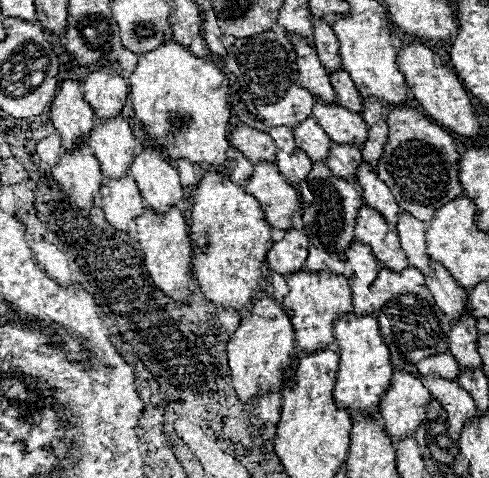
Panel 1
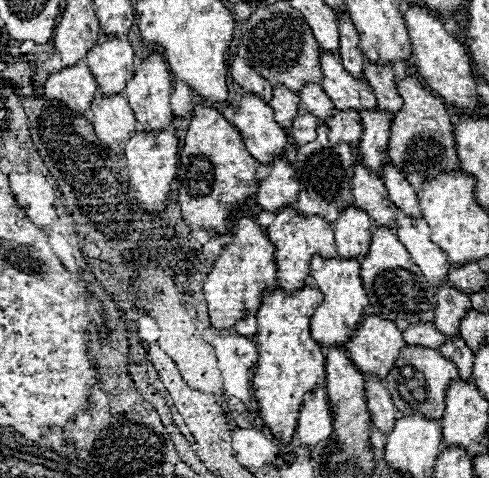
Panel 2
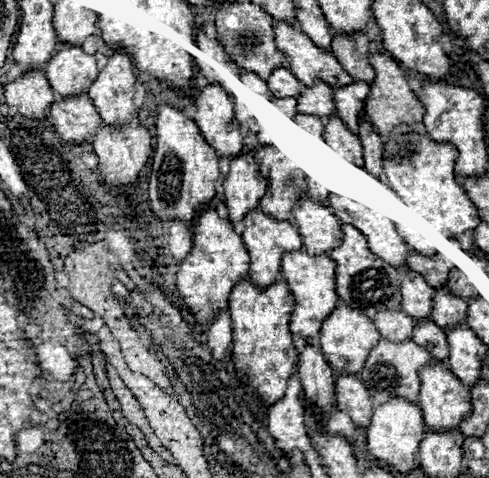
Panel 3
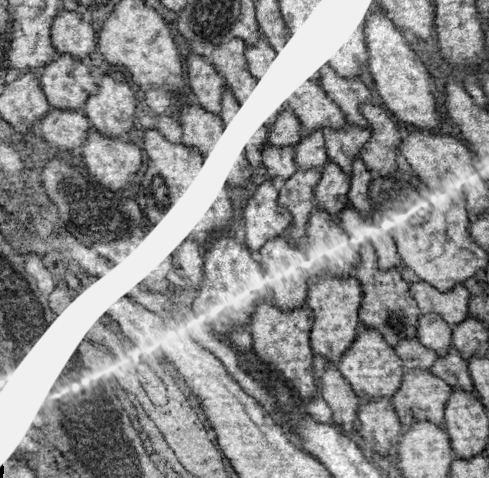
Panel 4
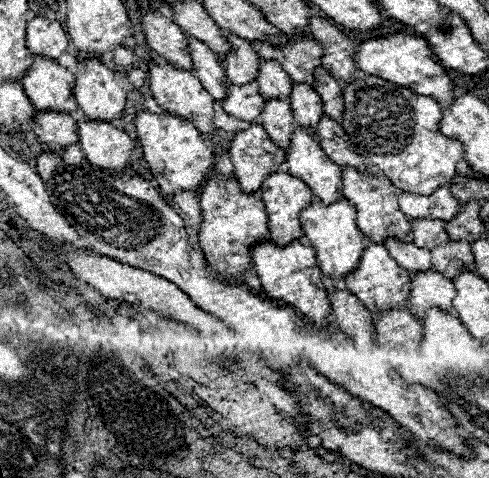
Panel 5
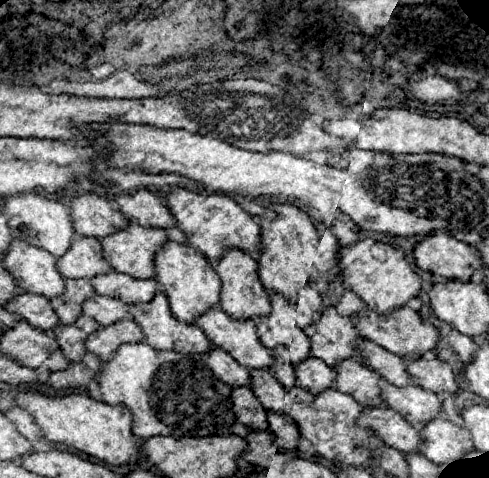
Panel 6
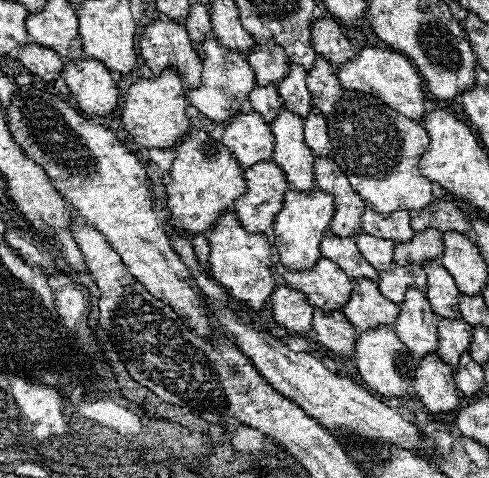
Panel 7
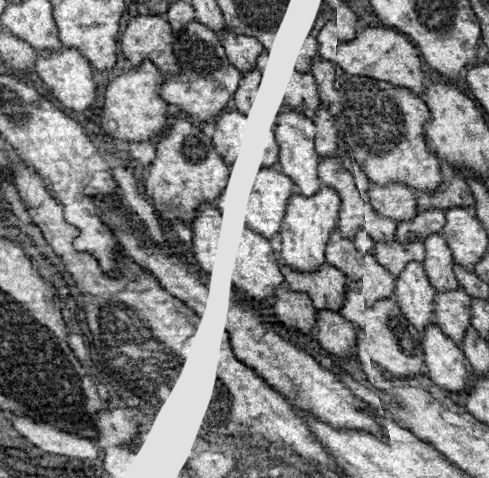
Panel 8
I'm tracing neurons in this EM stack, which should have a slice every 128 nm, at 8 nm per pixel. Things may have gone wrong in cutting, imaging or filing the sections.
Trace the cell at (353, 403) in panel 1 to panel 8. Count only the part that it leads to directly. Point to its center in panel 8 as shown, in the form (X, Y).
(307, 228)

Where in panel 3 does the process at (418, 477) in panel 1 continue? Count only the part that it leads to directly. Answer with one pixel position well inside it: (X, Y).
(353, 397)

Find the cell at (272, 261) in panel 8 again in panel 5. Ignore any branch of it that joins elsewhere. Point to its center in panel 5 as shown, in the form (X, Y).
(291, 273)

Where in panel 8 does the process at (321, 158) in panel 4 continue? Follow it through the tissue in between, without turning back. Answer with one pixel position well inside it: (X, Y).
(242, 52)

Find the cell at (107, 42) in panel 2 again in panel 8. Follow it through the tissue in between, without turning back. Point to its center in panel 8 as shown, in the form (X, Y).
(33, 22)

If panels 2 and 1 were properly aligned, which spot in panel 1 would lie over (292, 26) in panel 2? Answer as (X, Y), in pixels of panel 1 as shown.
(272, 54)

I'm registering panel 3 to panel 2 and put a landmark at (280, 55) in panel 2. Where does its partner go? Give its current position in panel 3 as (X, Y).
(254, 56)

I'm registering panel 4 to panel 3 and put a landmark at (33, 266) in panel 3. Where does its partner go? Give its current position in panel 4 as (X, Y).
(28, 295)

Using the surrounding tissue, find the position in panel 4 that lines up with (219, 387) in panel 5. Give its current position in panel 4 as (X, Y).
(170, 408)

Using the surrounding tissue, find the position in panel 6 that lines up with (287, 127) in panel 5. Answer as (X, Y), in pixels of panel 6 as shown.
(258, 352)

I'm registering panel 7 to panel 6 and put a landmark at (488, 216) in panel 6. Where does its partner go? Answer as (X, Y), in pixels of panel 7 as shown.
(42, 111)

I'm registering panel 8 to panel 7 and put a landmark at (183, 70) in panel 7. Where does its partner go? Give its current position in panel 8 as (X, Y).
(173, 79)

